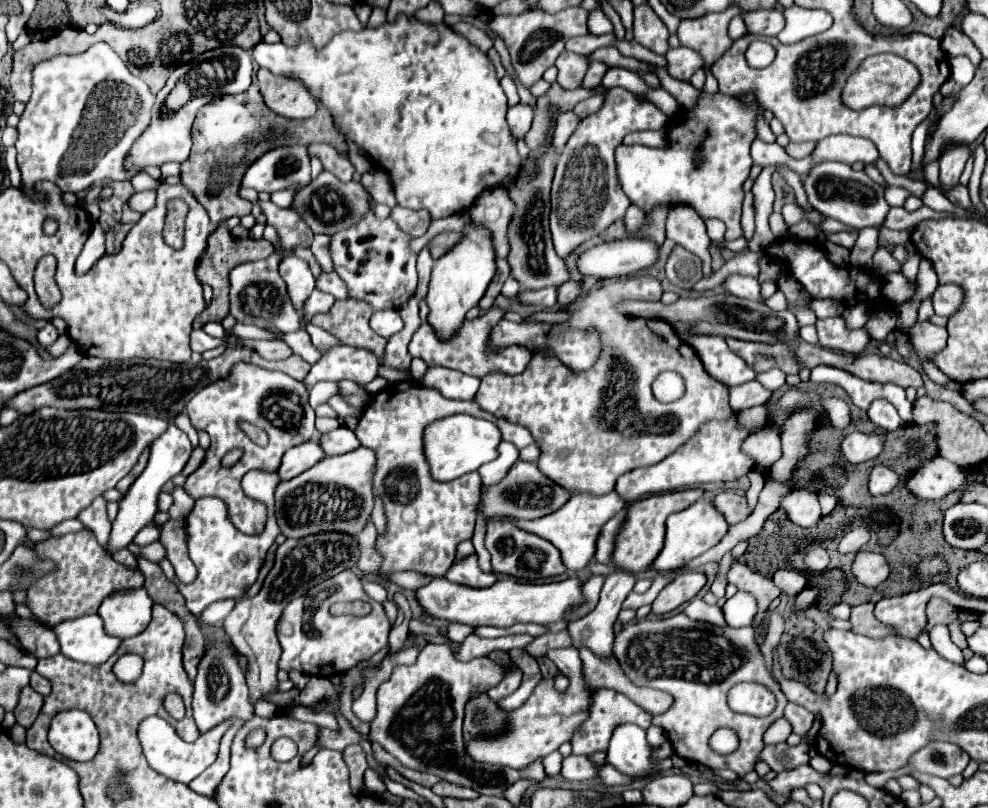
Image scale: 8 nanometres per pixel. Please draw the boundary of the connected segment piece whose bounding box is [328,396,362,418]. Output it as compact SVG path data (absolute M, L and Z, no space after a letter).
M332 396L332 398L328 400L328 404L336 410L336 414L338 414L340 418L346 418L346 416L356 416L356 418L360 418L360 414L362 414L362 410L350 408L340 396Z

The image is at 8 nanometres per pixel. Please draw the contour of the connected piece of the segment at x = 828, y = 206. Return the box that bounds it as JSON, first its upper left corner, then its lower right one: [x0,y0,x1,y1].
[804,162,890,230]

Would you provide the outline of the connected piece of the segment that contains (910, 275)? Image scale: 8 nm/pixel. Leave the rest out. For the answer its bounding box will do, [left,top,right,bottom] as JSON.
[902,244,920,282]

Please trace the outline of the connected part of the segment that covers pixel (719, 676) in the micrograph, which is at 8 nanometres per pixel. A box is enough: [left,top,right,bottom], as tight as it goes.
[614,614,786,776]

